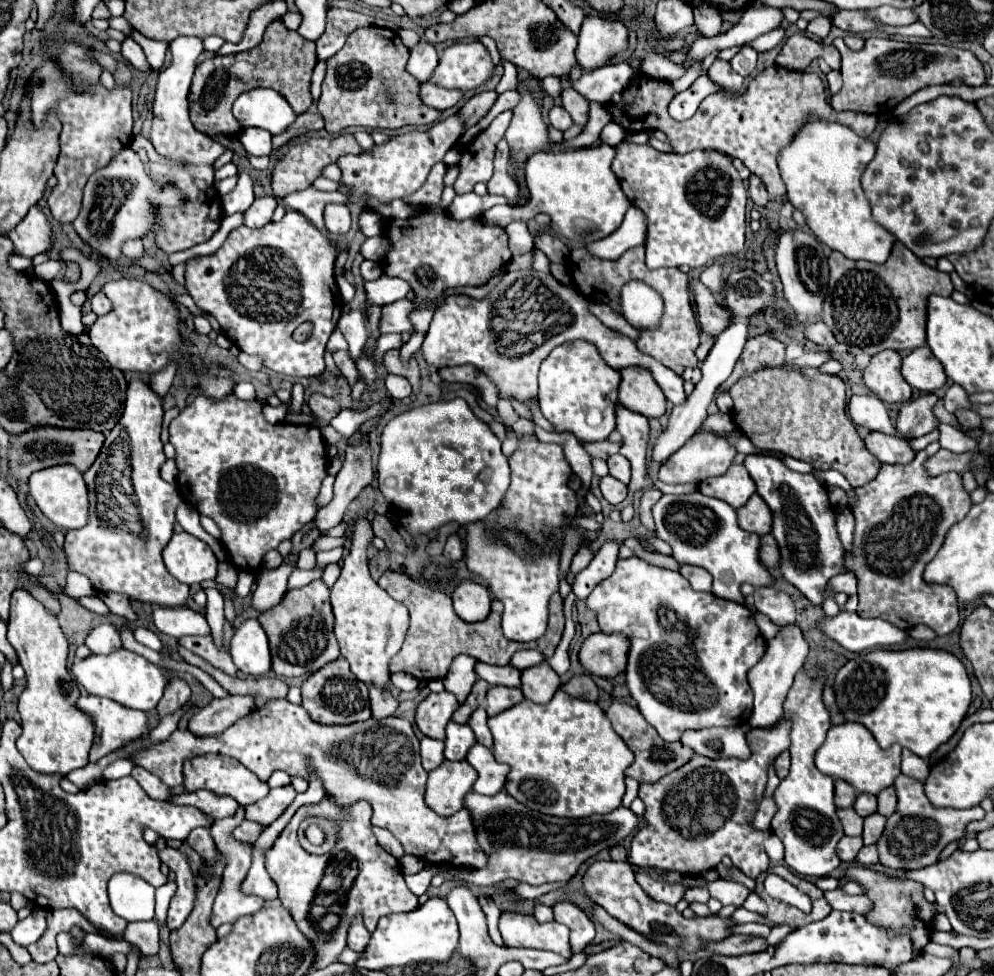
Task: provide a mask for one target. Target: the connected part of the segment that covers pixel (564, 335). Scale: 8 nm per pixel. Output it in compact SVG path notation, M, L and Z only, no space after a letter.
M533 269L507 271L483 299L473 299L467 295L447 297L435 309L421 349L425 361L437 369L465 363L479 367L495 381L499 387L499 397L515 397L517 401L525 403L531 397L537 397L537 373L541 361L557 345L577 339L593 343L603 361L617 371L631 365L649 369L673 405L679 405L683 399L687 399L683 391L683 377L675 375L653 357L643 355L627 335L605 327L589 311L589 301L573 287L561 285L553 279L553 275Z

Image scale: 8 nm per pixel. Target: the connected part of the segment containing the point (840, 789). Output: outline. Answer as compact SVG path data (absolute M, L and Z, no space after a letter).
M837 779L835 781L835 805L837 807L853 807L855 799L857 799L855 789L847 781Z

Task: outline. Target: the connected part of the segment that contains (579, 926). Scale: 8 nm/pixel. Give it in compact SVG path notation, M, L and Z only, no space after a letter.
M561 899L553 905L553 913L555 913L555 921L567 925L571 929L571 951L573 953L581 953L585 949L585 945L589 945L595 937L595 925L593 921L573 903L567 899Z

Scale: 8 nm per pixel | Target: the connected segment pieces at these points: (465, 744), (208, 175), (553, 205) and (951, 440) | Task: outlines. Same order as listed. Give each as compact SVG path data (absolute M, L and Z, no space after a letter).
M453 721L447 723L445 759L463 761L473 743L475 743L475 735L473 735L469 725L459 725L459 723L453 723Z
M177 37L169 45L173 53L171 67L159 71L159 85L153 101L153 127L151 127L151 143L159 155L163 155L169 161L175 163L189 162L188 166L169 166L161 163L149 163L149 173L159 189L163 189L167 183L173 183L181 195L183 205L179 207L153 207L157 217L157 233L155 243L163 253L175 253L193 247L195 243L203 243L211 239L211 235L221 227L221 199L213 185L213 163L215 159L225 151L221 143L213 143L211 137L197 131L189 119L189 85L195 71L195 61L203 53L201 39L195 37Z
M603 143L595 149L565 149L557 153L539 151L531 155L525 167L525 181L531 191L531 201L517 207L495 205L483 212L482 223L505 228L511 221L529 221L537 213L545 213L551 217L557 233L571 243L587 245L611 235L621 225L623 215L631 205L619 185L619 179L611 171L615 153L615 147Z
M939 425L939 445L953 453L965 453L975 449L975 439L967 437L963 431L955 429L953 425Z

